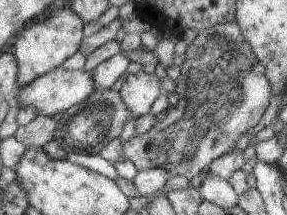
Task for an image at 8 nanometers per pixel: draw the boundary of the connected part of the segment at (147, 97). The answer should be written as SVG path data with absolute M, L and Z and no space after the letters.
M140 70L124 78L119 89L119 95L133 116L139 117L149 112L151 104L160 94L160 89L158 78L154 76L154 73Z

